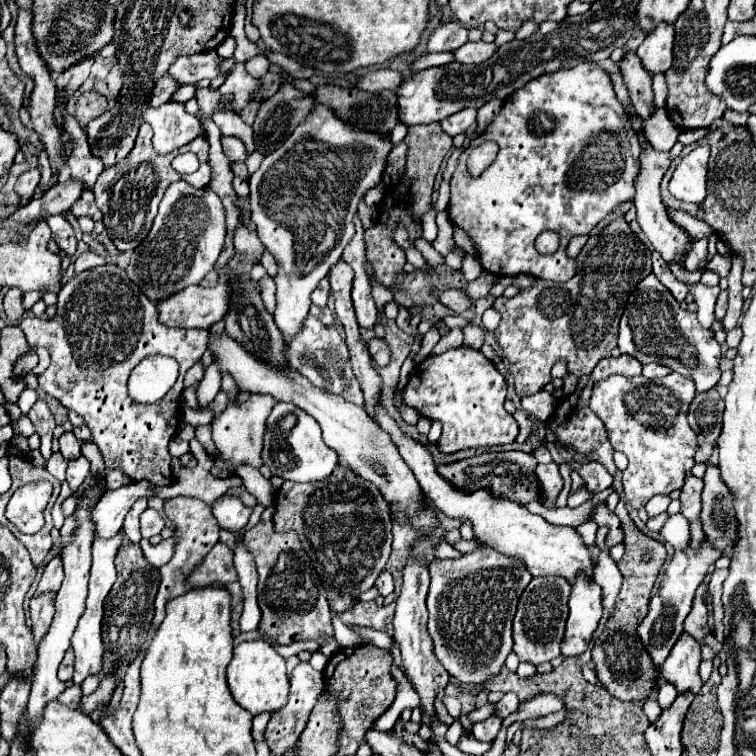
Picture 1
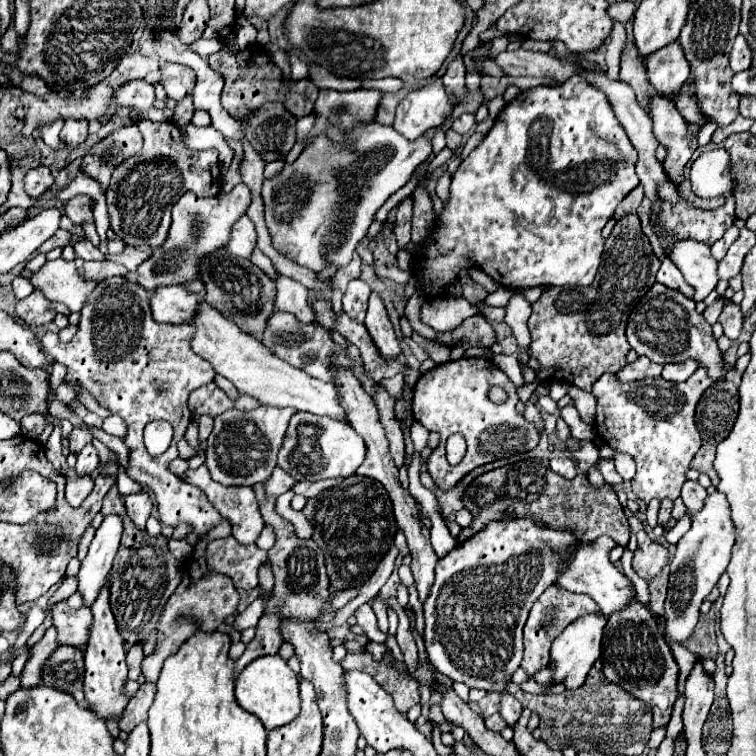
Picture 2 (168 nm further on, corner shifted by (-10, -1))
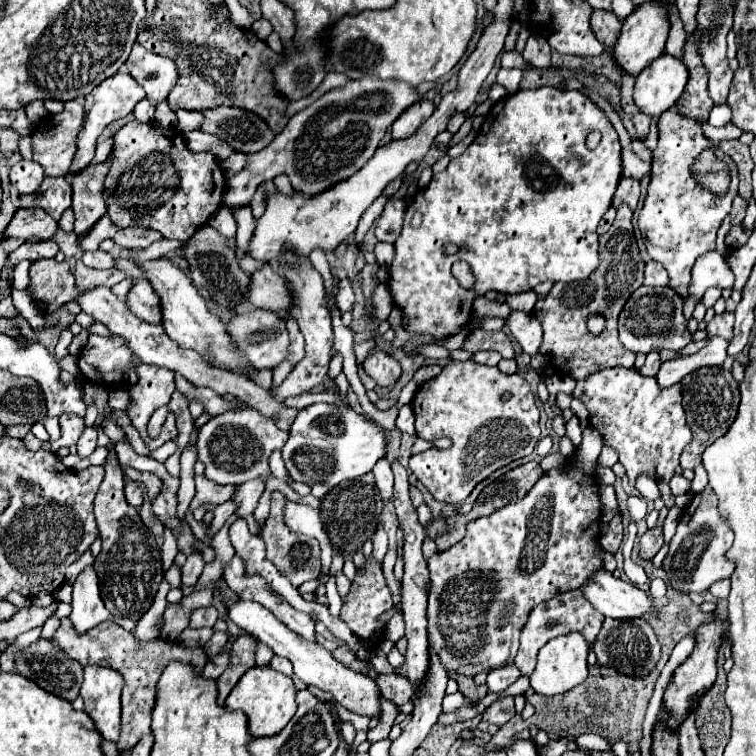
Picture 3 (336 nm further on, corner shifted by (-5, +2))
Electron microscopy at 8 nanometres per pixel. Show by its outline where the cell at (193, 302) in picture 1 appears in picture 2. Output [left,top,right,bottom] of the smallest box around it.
[151,286,203,324]

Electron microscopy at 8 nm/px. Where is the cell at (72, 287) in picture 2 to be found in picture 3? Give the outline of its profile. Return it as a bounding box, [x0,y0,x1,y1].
[76,287,298,433]

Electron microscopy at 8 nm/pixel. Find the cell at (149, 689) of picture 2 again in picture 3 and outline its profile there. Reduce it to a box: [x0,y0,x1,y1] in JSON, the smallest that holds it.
[54,619,208,751]

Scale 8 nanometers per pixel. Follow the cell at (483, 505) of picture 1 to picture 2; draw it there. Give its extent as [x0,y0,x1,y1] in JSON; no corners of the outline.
[557,536,635,616]

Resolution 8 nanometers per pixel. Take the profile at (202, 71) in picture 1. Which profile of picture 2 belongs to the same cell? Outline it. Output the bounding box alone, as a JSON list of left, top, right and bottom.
[159,64,195,102]

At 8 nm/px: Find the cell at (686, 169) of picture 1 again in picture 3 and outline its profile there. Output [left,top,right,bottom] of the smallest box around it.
[638,111,738,299]

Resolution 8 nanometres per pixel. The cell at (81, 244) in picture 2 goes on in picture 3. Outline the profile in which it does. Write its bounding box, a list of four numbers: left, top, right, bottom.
[82,249,114,269]

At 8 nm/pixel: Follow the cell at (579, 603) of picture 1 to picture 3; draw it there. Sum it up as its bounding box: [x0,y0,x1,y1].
[530,633,590,697]

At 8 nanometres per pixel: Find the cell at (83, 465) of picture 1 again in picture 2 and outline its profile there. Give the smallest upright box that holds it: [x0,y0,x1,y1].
[75,444,99,476]

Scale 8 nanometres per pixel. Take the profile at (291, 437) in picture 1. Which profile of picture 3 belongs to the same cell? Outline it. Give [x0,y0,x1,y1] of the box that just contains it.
[282,403,390,487]

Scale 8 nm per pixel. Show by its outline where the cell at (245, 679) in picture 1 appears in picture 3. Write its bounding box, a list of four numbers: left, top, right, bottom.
[226,667,296,737]

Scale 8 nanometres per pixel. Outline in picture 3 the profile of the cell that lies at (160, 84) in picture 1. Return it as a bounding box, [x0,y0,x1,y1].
[68,73,144,175]

